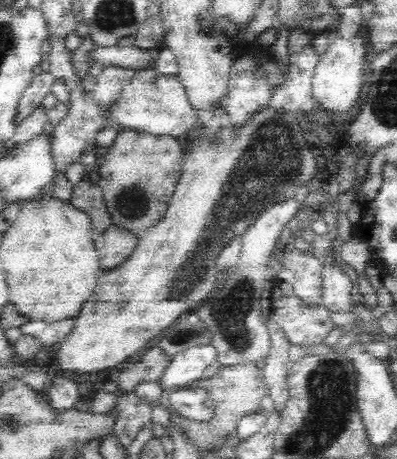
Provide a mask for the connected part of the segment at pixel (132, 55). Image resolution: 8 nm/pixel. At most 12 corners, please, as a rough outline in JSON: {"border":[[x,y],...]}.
{"border":[[135,46],[97,47],[91,65],[119,65],[144,70],[158,56]]}

